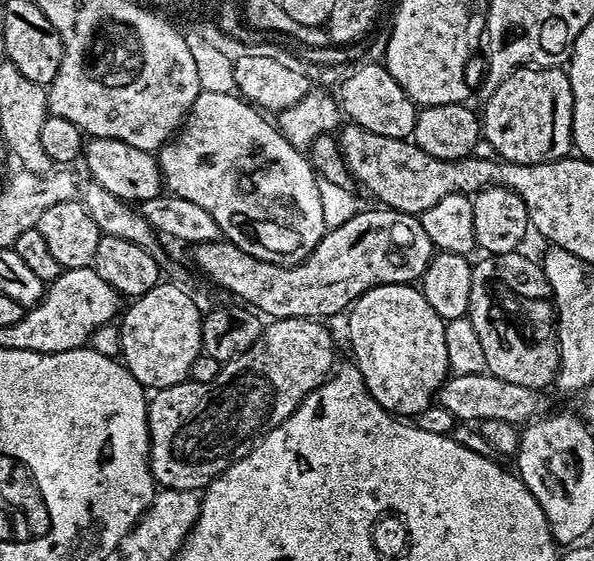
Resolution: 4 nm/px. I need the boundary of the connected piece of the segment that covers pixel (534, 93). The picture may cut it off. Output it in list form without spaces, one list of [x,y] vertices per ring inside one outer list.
[[[517,68],[494,86],[487,106],[481,111],[481,137],[488,141],[494,152],[504,161],[518,165],[549,163],[568,156],[573,149],[573,130],[575,127],[575,90],[562,68]]]

